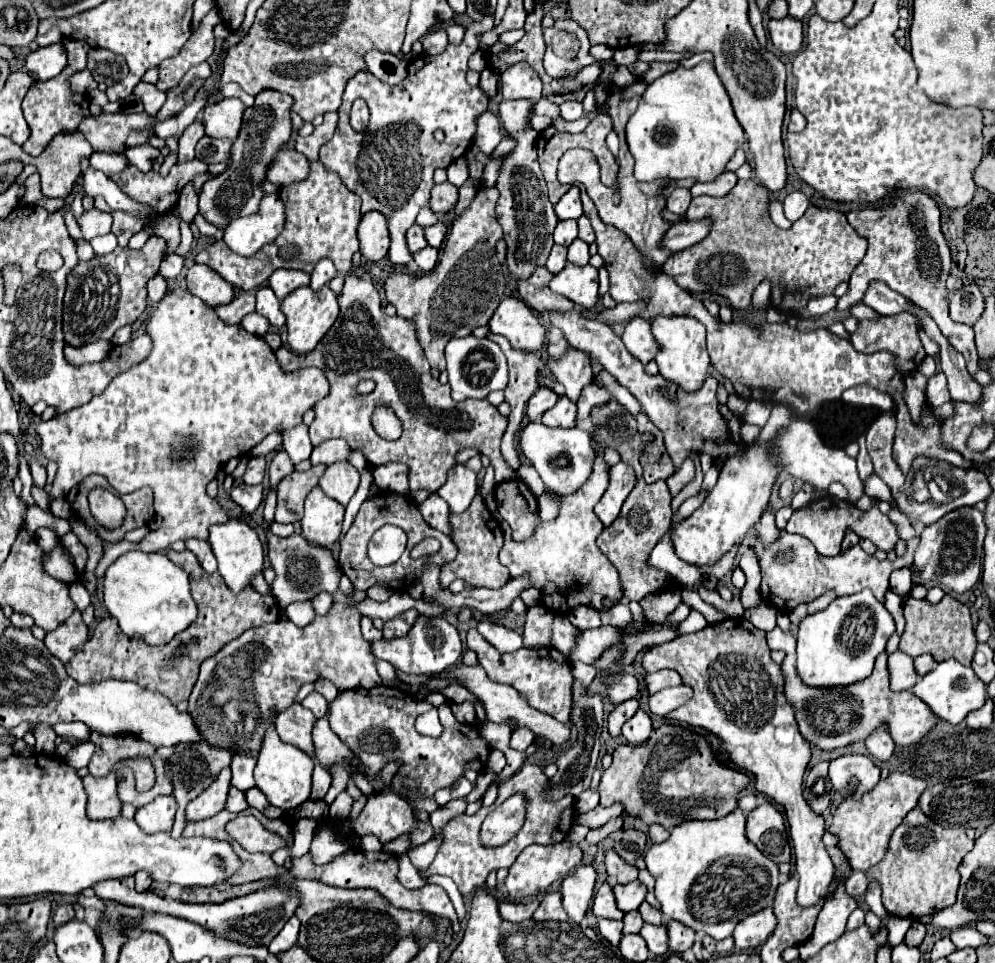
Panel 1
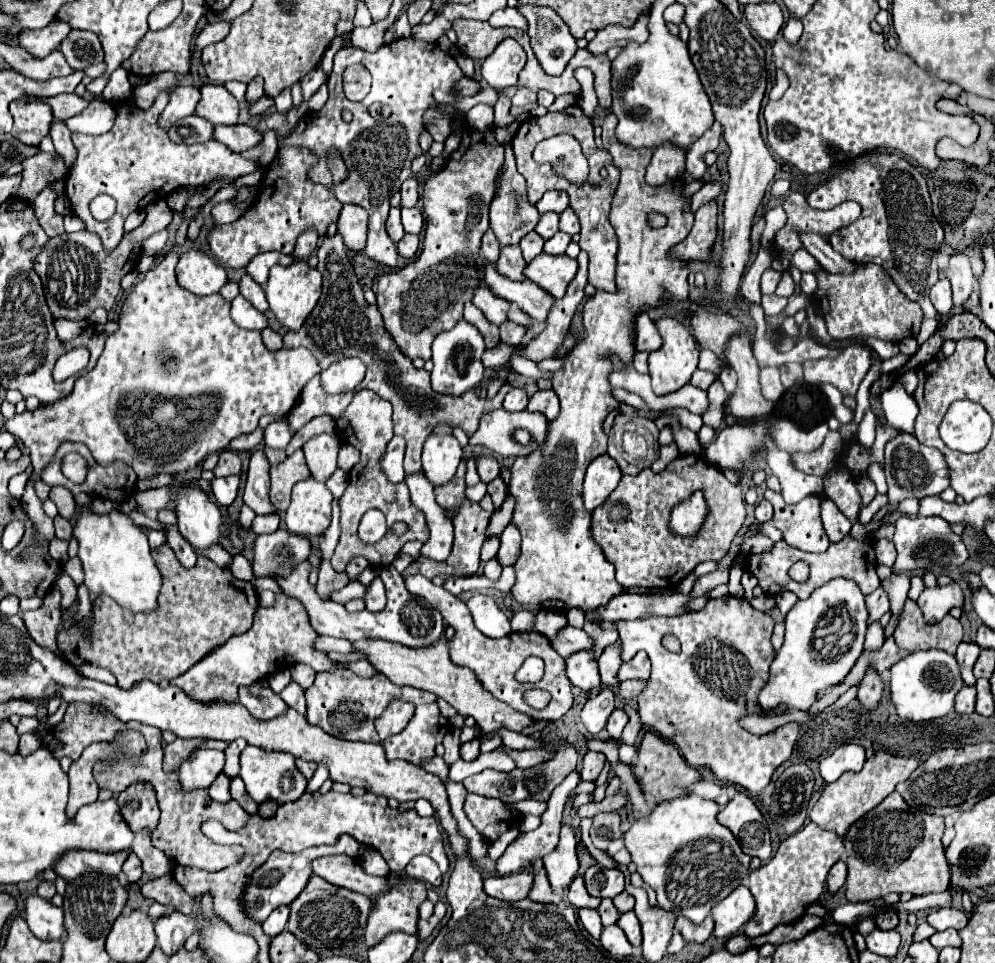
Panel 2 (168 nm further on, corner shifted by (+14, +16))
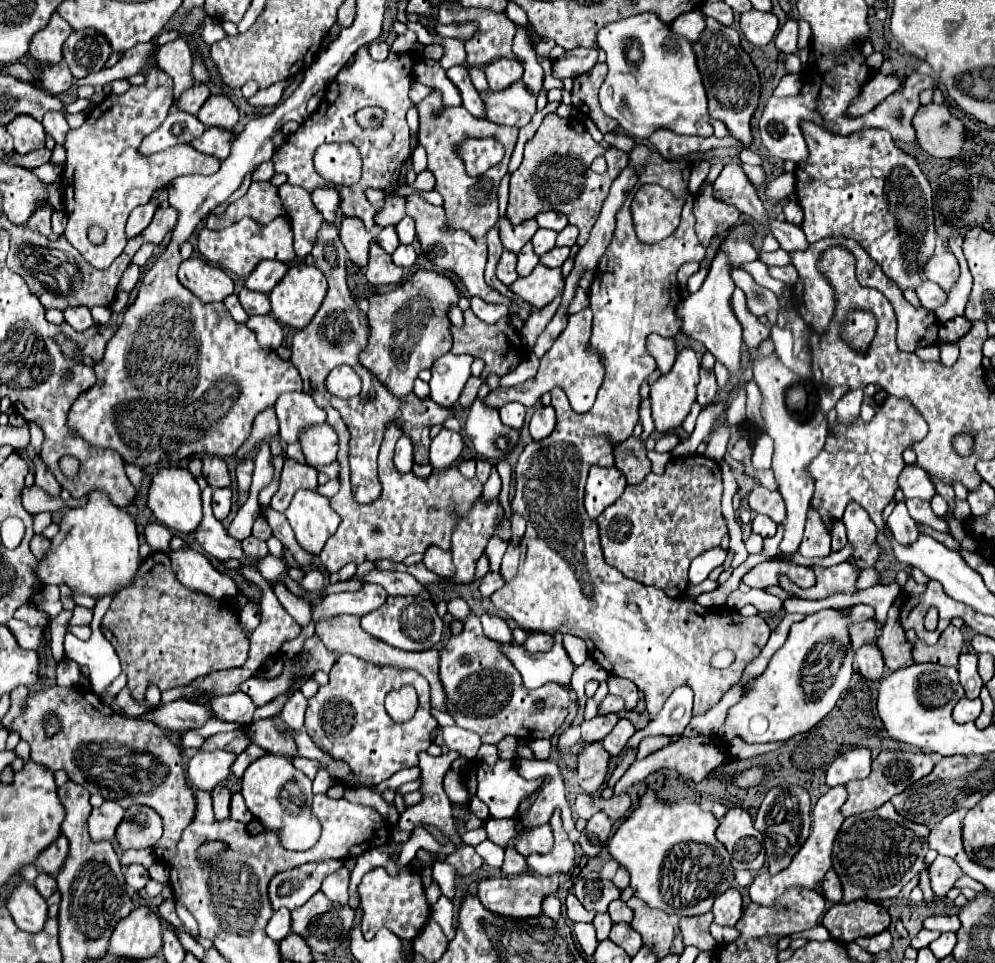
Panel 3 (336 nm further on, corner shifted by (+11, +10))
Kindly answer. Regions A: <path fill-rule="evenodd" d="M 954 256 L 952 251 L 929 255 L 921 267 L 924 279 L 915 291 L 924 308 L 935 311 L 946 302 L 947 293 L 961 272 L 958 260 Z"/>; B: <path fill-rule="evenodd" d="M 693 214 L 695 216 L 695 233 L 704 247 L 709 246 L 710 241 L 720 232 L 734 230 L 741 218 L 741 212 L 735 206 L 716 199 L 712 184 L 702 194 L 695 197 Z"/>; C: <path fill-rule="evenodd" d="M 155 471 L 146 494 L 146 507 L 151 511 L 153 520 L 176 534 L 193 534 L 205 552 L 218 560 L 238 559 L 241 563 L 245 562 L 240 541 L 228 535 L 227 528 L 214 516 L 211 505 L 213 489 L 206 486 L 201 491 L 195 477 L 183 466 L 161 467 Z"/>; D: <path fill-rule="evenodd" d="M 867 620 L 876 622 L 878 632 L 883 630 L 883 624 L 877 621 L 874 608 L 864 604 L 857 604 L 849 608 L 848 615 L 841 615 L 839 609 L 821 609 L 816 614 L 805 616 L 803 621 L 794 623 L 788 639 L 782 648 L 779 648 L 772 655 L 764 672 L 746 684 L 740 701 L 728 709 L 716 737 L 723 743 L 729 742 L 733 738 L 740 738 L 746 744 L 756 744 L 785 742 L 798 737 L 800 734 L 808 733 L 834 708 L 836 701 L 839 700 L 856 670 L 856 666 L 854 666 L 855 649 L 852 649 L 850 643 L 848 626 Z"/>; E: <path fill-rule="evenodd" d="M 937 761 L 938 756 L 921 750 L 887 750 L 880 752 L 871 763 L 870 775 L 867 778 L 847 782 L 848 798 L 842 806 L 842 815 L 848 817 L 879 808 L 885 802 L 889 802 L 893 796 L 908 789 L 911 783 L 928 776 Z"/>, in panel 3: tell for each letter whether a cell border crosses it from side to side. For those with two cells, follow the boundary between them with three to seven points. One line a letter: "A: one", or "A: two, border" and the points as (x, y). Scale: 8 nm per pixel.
A: two, border (924, 278), (934, 281), (946, 293)
B: one
C: two, border (201, 491), (201, 518), (199, 524), (192, 531), (193, 533)
D: one
E: one

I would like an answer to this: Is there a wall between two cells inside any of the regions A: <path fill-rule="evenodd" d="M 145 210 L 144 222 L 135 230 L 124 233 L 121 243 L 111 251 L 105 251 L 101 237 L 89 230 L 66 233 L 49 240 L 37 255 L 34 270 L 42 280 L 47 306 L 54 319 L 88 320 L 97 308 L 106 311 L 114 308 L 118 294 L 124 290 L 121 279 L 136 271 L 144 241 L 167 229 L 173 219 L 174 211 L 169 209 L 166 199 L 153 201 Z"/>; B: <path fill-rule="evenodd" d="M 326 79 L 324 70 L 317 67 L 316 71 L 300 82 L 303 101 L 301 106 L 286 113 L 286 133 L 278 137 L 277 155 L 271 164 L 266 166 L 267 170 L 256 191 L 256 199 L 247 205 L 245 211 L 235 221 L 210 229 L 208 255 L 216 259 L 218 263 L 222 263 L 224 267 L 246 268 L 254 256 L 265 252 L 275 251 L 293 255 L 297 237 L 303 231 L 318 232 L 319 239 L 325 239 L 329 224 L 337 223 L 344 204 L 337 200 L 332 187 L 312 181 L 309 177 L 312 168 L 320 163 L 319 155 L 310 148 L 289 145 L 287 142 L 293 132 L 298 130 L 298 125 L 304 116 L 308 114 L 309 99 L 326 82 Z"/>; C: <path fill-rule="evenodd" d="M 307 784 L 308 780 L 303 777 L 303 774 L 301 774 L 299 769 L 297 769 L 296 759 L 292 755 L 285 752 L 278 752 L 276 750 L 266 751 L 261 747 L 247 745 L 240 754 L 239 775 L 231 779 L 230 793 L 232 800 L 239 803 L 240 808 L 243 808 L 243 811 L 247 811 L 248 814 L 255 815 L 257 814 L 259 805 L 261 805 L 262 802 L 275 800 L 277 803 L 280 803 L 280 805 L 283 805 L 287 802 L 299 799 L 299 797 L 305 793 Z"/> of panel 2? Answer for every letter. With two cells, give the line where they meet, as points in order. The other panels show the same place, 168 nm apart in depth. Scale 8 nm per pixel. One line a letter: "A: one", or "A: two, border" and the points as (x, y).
A: one
B: one
C: two, border (237, 775), (242, 779), (245, 791), (258, 805)

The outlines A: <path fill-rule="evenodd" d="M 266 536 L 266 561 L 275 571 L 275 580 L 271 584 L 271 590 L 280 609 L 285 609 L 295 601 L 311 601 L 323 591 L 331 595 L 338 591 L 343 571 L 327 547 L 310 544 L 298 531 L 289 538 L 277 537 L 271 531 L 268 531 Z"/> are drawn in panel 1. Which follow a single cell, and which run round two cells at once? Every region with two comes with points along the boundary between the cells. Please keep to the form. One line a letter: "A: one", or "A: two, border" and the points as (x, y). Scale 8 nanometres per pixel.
A: one

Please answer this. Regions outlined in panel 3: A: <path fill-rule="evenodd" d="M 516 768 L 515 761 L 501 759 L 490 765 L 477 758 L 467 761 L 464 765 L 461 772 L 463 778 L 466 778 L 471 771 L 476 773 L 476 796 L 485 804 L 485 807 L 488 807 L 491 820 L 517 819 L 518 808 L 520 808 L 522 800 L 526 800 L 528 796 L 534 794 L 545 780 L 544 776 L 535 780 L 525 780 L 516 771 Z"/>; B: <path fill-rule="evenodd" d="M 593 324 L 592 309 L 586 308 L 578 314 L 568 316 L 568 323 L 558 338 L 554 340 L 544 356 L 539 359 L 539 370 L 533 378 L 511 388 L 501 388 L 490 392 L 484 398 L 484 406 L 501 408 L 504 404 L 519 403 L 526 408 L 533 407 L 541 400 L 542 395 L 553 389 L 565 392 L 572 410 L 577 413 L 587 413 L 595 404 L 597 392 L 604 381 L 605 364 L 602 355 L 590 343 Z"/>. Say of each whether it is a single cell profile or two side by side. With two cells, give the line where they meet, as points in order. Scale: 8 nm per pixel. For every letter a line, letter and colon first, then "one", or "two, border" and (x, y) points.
A: one
B: one

